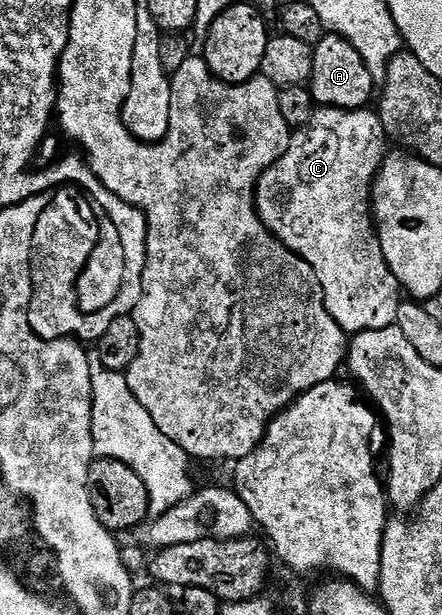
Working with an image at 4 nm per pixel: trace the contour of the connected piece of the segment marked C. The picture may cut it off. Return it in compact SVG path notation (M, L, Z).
M318 107L315 108L314 114L304 128L293 130L290 145L284 151L284 155L268 171L264 171L264 175L258 181L256 194L258 218L270 228L271 233L282 244L287 245L297 257L304 259L304 263L308 263L312 267L312 271L316 271L316 279L320 279L320 287L322 288L328 311L332 315L332 319L336 319L336 323L340 323L340 327L348 335L363 333L369 329L389 329L398 320L398 307L400 304L398 293L400 294L400 286L396 275L392 275L392 271L384 259L384 251L380 247L380 239L378 238L372 216L374 179L378 176L378 168L382 166L382 159L388 152L386 144L388 144L388 138L382 126L382 119L377 112L371 111L369 108L327 109Z

